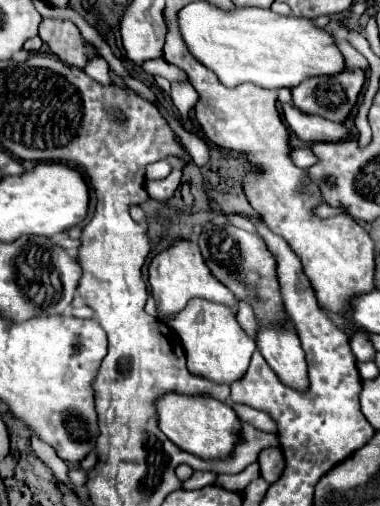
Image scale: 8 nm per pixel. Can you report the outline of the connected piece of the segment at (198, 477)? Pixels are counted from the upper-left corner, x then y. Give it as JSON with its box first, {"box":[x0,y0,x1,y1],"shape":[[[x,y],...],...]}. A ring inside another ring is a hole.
{"box":[183,470,219,490],"shape":[[[195,470],[195,472],[191,474],[191,478],[187,478],[187,480],[183,482],[183,488],[185,488],[185,490],[197,490],[197,488],[215,484],[217,476],[219,476],[219,474],[213,472],[213,470]]]}

